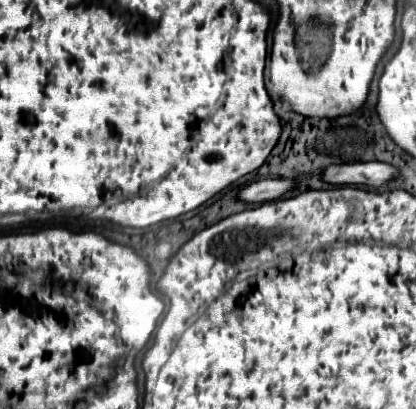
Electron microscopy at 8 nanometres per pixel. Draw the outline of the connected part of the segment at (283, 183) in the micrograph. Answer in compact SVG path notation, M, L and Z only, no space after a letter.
M277 178L277 180L257 180L251 182L249 186L245 186L243 190L239 190L237 200L245 202L245 204L261 204L261 202L271 202L281 198L285 192L295 188L295 180L285 180L285 178Z

